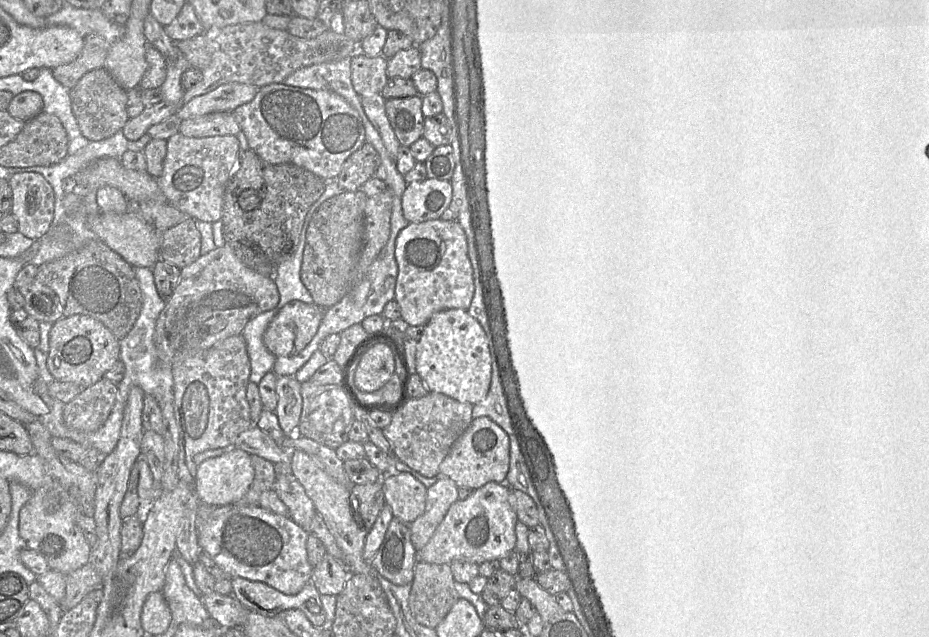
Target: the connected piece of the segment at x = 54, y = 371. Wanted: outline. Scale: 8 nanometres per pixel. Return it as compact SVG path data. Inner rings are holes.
M87 315L62 317L49 335L47 367L55 380L72 382L82 389L101 380L120 360L120 340L99 320Z

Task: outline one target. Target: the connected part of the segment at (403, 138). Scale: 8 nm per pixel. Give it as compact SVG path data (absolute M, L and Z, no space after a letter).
M421 95L388 99L385 101L385 111L400 145L410 147L423 137L425 117Z

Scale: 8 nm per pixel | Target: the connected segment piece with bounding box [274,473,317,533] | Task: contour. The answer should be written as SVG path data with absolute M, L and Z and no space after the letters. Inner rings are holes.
M293 473L277 476L274 489L287 506L289 517L308 533L317 510Z

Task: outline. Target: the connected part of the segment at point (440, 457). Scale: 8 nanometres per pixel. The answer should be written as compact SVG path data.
M429 392L419 399L411 399L398 413L393 415L391 423L382 431L392 445L396 457L421 475L432 478L439 475L439 467L455 441L471 424L472 408L468 402L459 402L441 393Z

